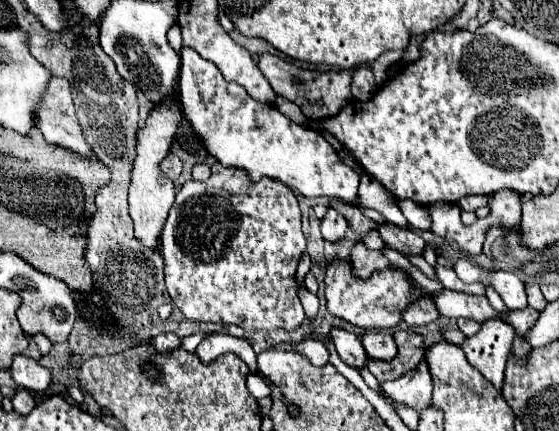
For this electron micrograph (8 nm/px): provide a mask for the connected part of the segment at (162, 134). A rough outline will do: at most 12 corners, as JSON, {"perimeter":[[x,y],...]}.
{"perimeter":[[174,94],[138,132],[128,202],[136,238],[152,250],[174,202],[160,172],[182,112]]}

